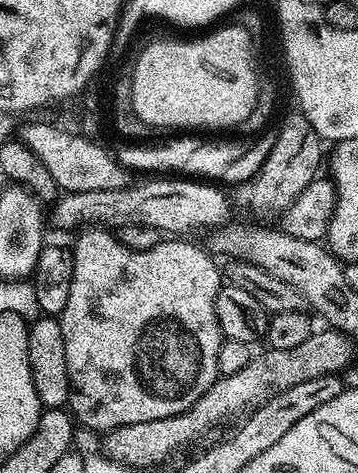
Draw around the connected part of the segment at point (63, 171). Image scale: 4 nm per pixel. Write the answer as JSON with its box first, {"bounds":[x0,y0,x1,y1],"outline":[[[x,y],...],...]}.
{"bounds":[19,124,127,193],"outline":[[[29,124],[23,128],[19,132],[20,139],[37,155],[39,162],[47,166],[47,174],[55,178],[62,193],[98,192],[126,187],[127,179],[120,162],[103,145],[97,144],[96,139],[89,139],[82,134],[72,136],[53,124]]]}

